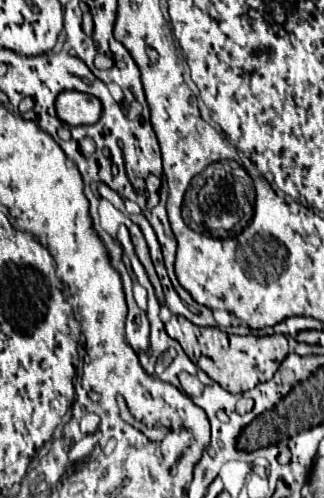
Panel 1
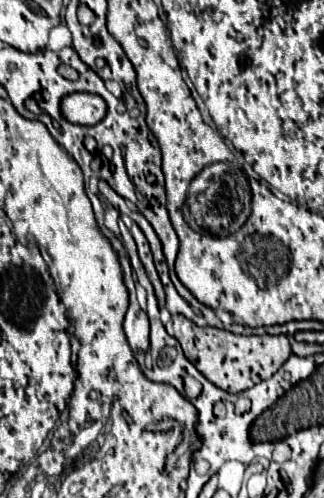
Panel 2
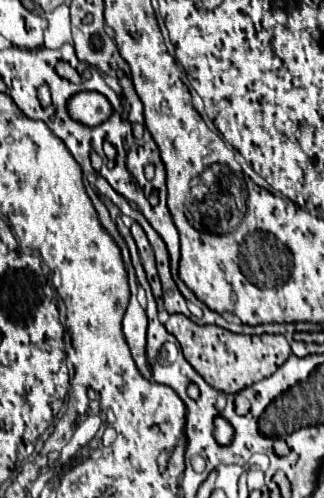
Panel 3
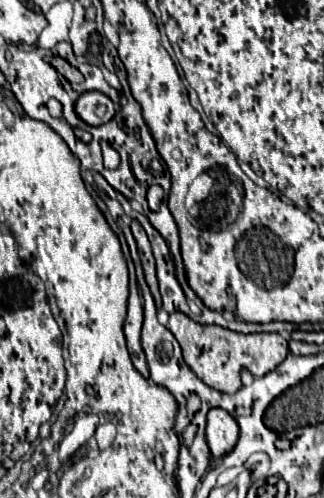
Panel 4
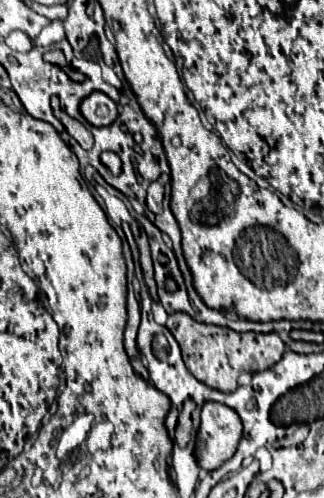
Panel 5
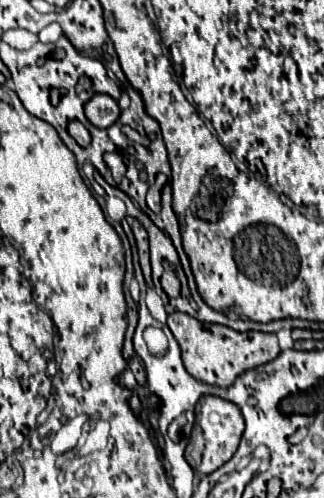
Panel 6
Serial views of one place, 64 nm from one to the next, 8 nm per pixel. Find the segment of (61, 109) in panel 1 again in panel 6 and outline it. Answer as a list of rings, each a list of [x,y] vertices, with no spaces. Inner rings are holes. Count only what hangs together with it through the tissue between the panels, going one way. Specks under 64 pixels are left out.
[[[94,94],[84,104],[84,112],[86,112],[86,118],[96,128],[108,128],[108,126],[112,126],[118,120],[118,116],[120,116],[120,108],[118,108],[116,100],[110,98],[108,94]]]

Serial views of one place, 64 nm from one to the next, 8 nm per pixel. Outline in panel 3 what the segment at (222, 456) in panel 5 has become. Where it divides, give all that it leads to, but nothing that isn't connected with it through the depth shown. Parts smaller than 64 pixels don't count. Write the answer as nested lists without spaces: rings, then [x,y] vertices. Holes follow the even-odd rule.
[[[216,418],[216,440],[220,440],[220,444],[228,444],[228,440],[232,440],[232,426],[226,420]]]

